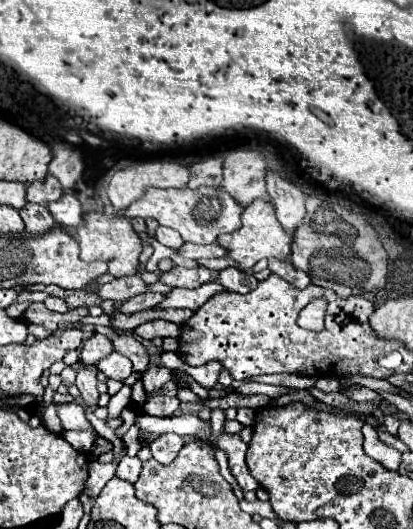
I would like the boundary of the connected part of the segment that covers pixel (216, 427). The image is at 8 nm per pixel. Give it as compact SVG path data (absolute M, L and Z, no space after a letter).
M220 408L212 410L212 416L210 416L210 442L216 448L220 448L228 454L230 472L236 478L240 490L242 492L256 490L258 482L250 476L248 466L246 466L246 448L248 446L246 446L246 442L242 442L240 434L228 434L224 430L224 422L226 422L226 416L220 416Z

